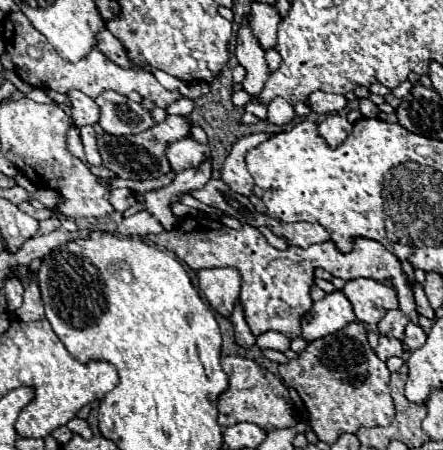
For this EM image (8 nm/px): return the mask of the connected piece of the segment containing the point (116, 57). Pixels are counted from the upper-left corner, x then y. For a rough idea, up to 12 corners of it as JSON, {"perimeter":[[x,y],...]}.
{"perimeter":[[107,29],[97,35],[99,47],[115,65],[129,67],[121,45]]}

